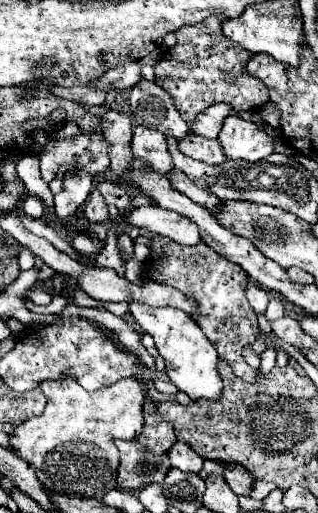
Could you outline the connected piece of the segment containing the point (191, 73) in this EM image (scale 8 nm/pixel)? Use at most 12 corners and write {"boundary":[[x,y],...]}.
{"boundary":[[220,17],[182,27],[154,67],[192,129],[206,107],[251,111],[268,87]]}

